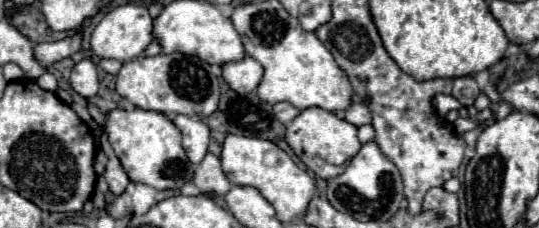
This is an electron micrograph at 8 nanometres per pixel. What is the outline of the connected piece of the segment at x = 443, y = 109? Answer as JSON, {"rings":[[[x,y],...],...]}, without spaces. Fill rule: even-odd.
{"rings":[[[449,94],[435,96],[435,110],[439,112],[439,116],[447,116],[447,112],[453,108],[461,108],[461,104],[453,96],[449,96]]]}

